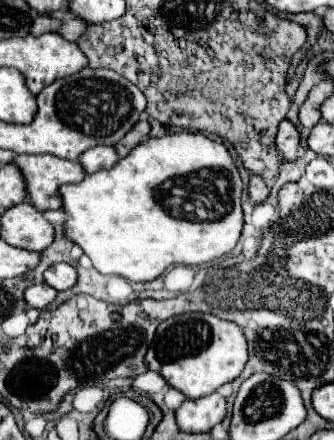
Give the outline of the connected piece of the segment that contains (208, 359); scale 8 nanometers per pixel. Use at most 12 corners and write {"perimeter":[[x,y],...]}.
{"perimeter":[[212,313],[166,319],[148,369],[188,399],[234,381],[244,331]]}

